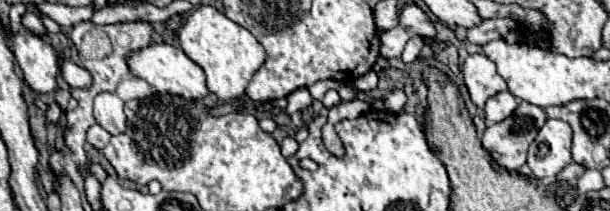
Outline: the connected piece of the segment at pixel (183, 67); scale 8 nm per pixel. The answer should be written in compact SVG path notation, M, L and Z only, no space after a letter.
M153 42L145 48L129 52L125 56L125 60L127 60L133 76L145 80L147 84L151 84L159 92L169 92L169 94L175 94L175 96L191 98L191 100L201 100L209 94L201 66L195 64L179 46L171 46L171 44L165 44L165 42L163 44Z

